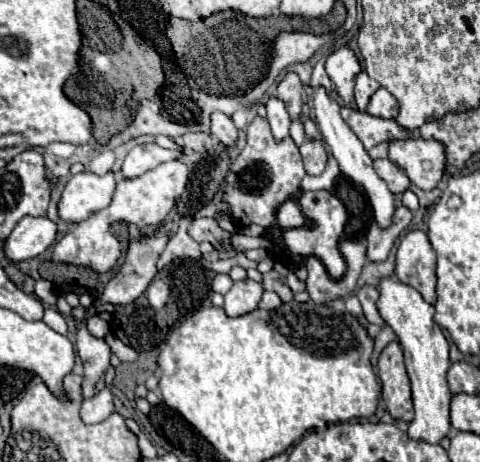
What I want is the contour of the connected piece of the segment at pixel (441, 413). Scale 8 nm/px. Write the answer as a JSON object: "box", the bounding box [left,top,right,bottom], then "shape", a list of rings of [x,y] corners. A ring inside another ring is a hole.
{"box":[378,276,452,444],"shape":[[[390,276],[380,282],[378,290],[380,290],[380,298],[378,298],[380,316],[398,336],[406,360],[406,370],[412,382],[412,400],[414,400],[416,416],[408,426],[408,436],[438,444],[444,436],[448,436],[452,428],[448,414],[452,392],[446,382],[446,372],[450,368],[448,340],[444,338],[442,328],[434,322],[434,306],[428,304],[420,296],[420,292],[416,292],[412,286],[406,286],[396,276]]]}

